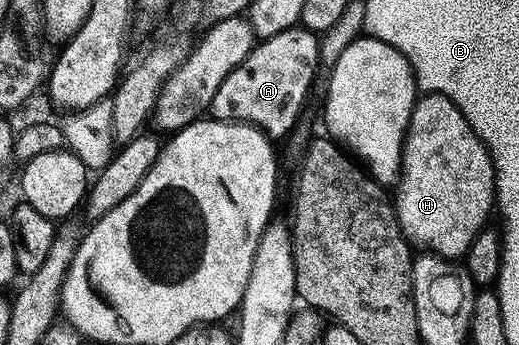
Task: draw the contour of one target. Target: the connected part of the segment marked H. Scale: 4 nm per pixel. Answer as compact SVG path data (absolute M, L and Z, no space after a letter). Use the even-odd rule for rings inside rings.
M422 94L413 105L409 127L405 130L405 144L401 149L401 174L395 184L397 196L392 196L393 210L405 242L425 253L440 255L442 259L460 260L467 253L471 241L486 230L489 214L495 211L493 162L483 141L447 97Z

